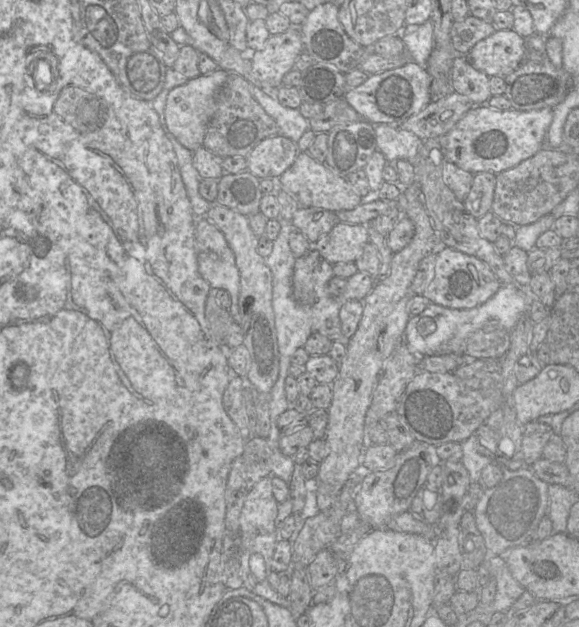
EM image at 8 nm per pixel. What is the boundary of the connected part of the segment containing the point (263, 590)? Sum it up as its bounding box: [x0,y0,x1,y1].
[240,476,290,608]

